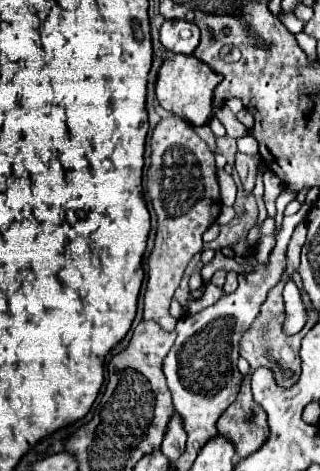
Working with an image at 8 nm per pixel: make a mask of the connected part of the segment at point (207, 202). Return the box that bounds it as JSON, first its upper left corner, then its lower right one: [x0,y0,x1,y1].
[144,117,222,331]

